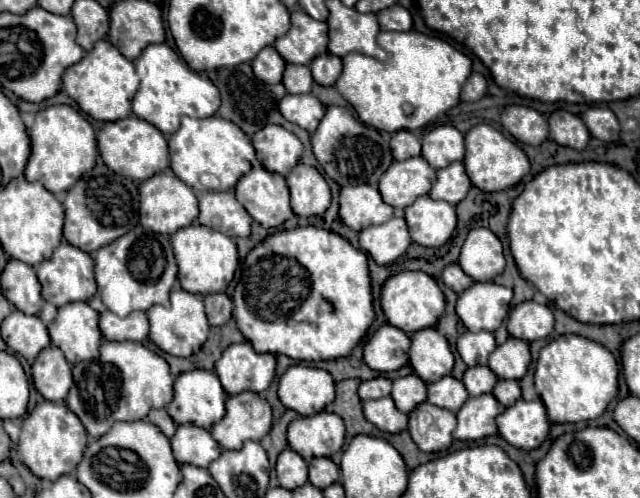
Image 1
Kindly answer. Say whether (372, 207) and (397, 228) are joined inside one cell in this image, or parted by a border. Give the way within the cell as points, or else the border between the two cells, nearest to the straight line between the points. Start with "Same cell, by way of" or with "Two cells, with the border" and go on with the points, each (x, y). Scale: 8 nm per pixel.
Two cells, with the border (359, 232), (361, 232), (363, 229), (366, 229), (368, 226), (381, 225), (381, 223), (389, 221), (389, 219), (392, 219), (397, 214)

